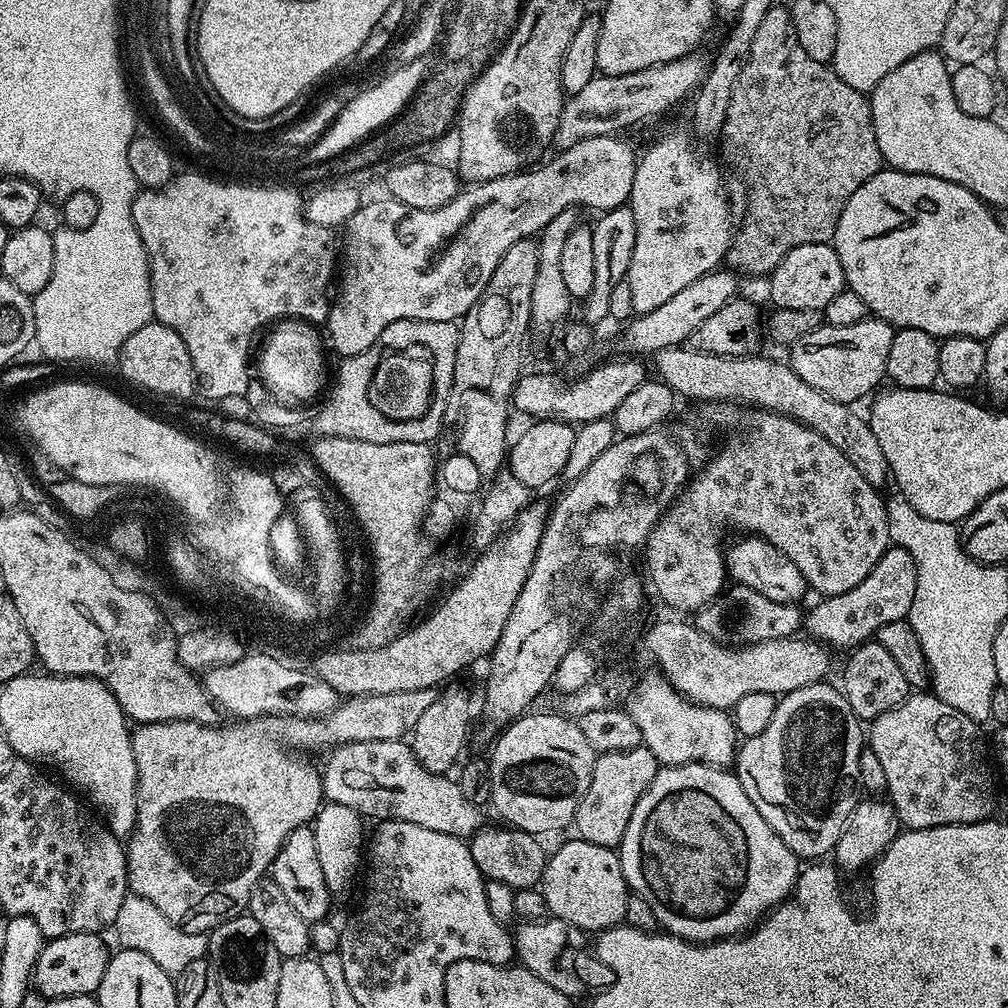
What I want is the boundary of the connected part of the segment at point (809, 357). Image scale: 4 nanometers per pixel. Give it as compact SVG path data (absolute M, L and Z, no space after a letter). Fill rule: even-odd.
M875 318L854 326L821 326L814 334L806 334L806 338L798 338L798 342L791 345L792 369L802 382L814 386L814 390L843 404L855 405L856 400L871 397L881 387L880 379L883 381L886 376L886 358L890 354L893 331L891 324Z

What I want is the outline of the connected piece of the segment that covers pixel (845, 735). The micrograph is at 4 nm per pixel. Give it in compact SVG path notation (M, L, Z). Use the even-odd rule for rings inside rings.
M821 682L785 692L777 699L774 718L770 718L766 730L757 736L747 737L739 745L734 771L758 814L766 818L778 838L790 846L797 858L824 858L827 852L829 855L835 849L856 805L860 788L858 758L861 751L861 720L852 713L839 687L831 688L828 682Z

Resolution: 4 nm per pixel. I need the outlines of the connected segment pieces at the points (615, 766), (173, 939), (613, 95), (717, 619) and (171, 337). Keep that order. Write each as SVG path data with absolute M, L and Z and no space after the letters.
M643 746L625 752L599 753L590 774L590 786L586 786L586 794L582 794L578 802L575 835L586 842L594 842L594 846L619 849L626 826L630 826L634 806L638 806L638 798L646 794L650 782L654 782L661 767L654 754L650 754L650 750Z
M135 894L128 895L122 902L122 907L118 909L115 932L120 939L120 948L142 950L142 954L147 954L173 978L179 976L182 970L186 970L190 962L205 959L208 954L208 937L205 933L182 930L174 922L170 922L170 918L166 918L166 914L162 914L162 910L154 906L154 902Z
M693 54L665 64L646 66L630 74L597 74L584 89L578 90L578 94L565 99L552 143L557 149L563 150L586 138L623 133L623 128L632 128L651 116L660 116L682 100L687 101L703 82L705 71L706 60L700 54Z
M733 583L725 587L724 591L713 598L709 604L700 607L699 612L695 613L694 623L711 640L729 646L743 646L787 636L795 637L802 628L800 610L795 604L770 602L770 598L757 594L755 590Z
M143 324L120 347L118 365L120 372L132 384L145 388L148 392L157 392L160 396L173 396L176 400L188 400L198 392L196 371L190 362L190 350L186 350L186 342L170 330L165 324Z

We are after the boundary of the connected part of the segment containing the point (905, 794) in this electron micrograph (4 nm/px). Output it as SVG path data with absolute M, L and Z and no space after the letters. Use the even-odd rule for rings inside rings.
M913 691L894 710L878 714L866 732L867 747L882 762L886 774L886 796L892 801L901 825L905 829L933 828L947 824L977 824L989 819L996 808L996 776L988 765L990 752L986 740L980 737L981 725L966 718L962 710L946 706L931 691Z

